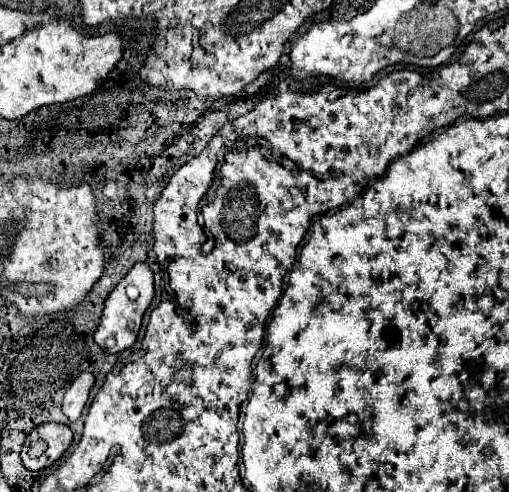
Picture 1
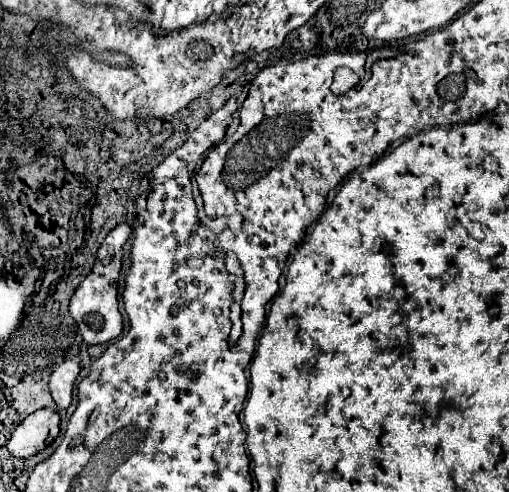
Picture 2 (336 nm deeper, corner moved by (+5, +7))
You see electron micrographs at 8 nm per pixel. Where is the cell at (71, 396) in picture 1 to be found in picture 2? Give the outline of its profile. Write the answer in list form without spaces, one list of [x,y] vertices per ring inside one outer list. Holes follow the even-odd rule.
[[[65,360],[63,364],[59,364],[55,368],[55,372],[49,378],[49,390],[51,396],[55,400],[55,404],[65,410],[71,404],[71,396],[73,396],[73,384],[77,380],[79,374],[79,364],[75,360]]]

